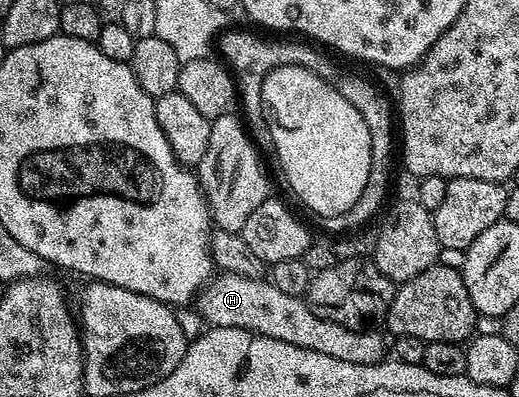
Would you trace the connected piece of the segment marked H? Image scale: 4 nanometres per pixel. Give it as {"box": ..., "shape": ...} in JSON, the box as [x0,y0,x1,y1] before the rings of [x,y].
{"box":[196,272,387,364],"shape":[[[224,272],[218,273],[206,282],[201,293],[197,295],[196,306],[198,312],[209,321],[210,327],[243,328],[253,334],[262,334],[268,338],[283,340],[287,344],[295,344],[299,348],[311,348],[311,352],[323,352],[323,356],[335,356],[335,360],[347,360],[347,364],[379,364],[387,358],[387,338],[380,329],[348,330],[343,324],[335,324],[319,316],[314,310],[310,310],[305,298],[287,296],[287,292],[279,292],[279,288],[275,288],[272,282],[261,276],[248,278]]]}

